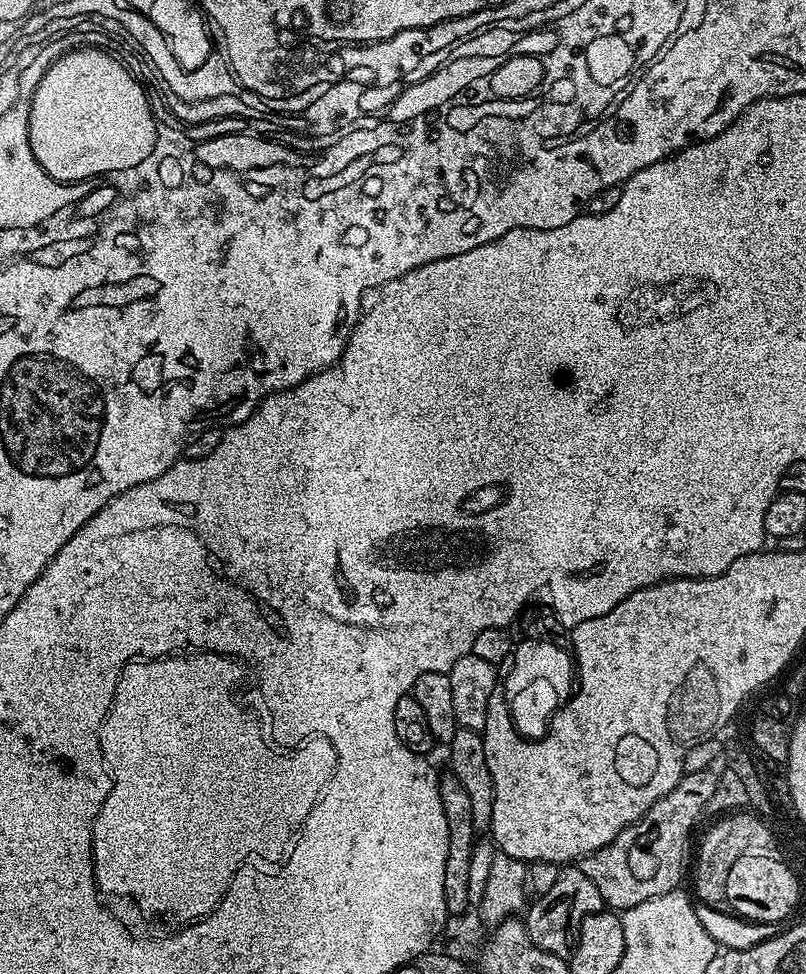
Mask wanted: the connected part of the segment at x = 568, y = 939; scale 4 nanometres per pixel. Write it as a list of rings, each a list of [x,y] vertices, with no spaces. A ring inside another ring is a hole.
[[[564,866],[559,871],[554,886],[546,894],[537,895],[533,904],[531,901],[527,905],[526,923],[536,946],[555,956],[568,958],[576,949],[582,922],[595,912],[605,911],[606,905],[602,894],[598,894],[598,886],[594,886],[578,866]]]

